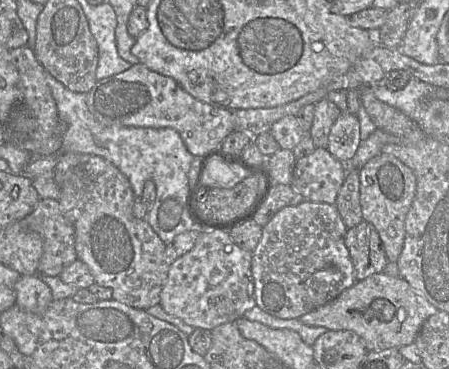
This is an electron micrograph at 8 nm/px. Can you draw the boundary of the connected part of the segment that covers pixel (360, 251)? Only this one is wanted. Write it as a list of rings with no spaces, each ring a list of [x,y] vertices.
[[[363,220],[357,226],[348,229],[345,245],[357,281],[384,271],[388,260],[380,236],[371,223]]]

